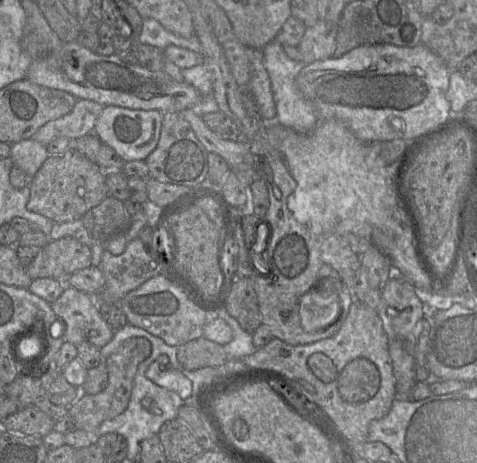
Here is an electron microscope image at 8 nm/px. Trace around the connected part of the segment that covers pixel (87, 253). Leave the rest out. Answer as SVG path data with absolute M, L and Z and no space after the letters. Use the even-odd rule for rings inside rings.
M73 237L51 240L43 250L55 260L65 276L91 266L91 249Z

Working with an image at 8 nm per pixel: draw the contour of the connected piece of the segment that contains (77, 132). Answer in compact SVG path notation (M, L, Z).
M78 99L72 111L58 119L47 122L33 135L44 146L58 137L76 139L93 133L104 106L88 99Z

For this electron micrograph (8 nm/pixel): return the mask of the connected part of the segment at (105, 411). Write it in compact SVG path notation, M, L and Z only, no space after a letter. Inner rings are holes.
M144 337L129 338L121 343L106 360L107 387L95 395L81 393L78 399L68 407L68 414L77 422L78 429L82 429L96 437L98 429L104 421L113 419L126 410L138 365L148 358L151 353L151 343Z

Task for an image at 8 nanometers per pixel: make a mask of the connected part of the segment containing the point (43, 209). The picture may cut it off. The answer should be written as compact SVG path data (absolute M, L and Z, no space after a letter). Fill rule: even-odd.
M70 148L62 154L49 155L32 177L29 188L27 209L45 216L54 223L81 219L109 196L104 170L96 162Z

